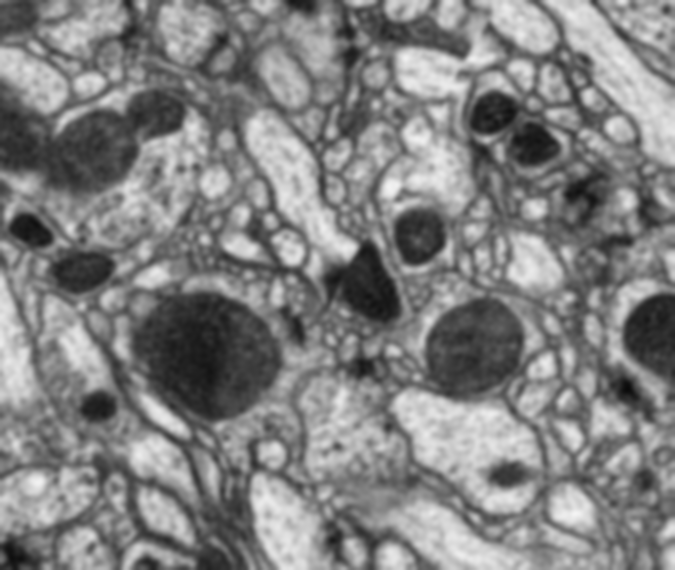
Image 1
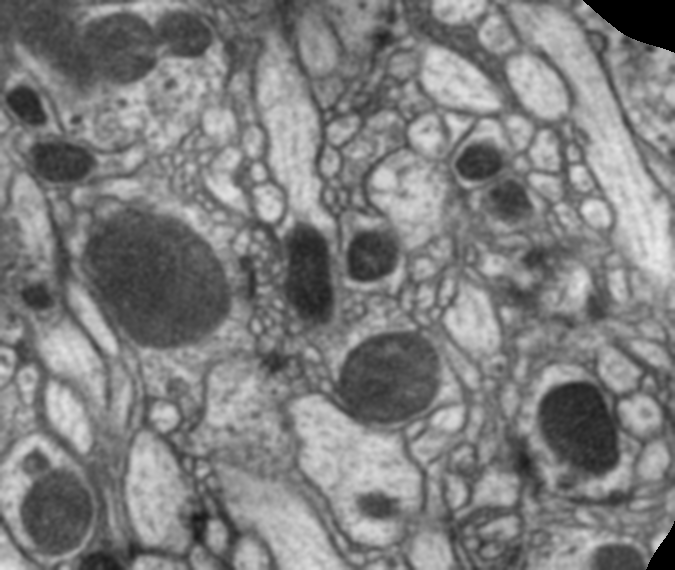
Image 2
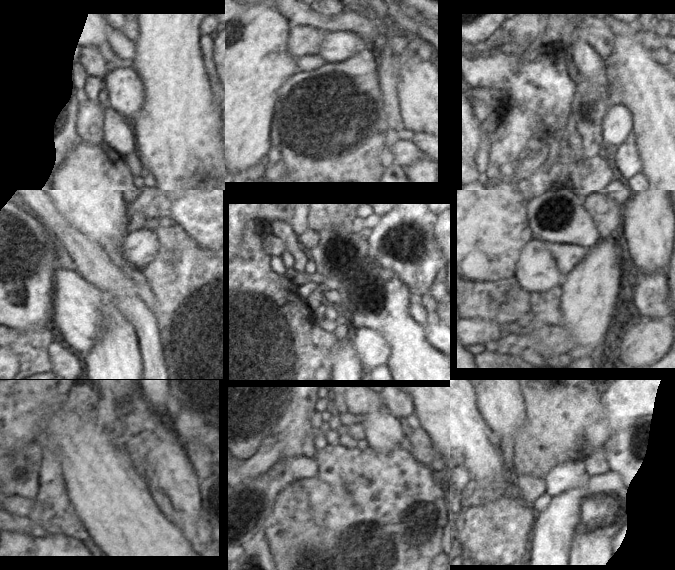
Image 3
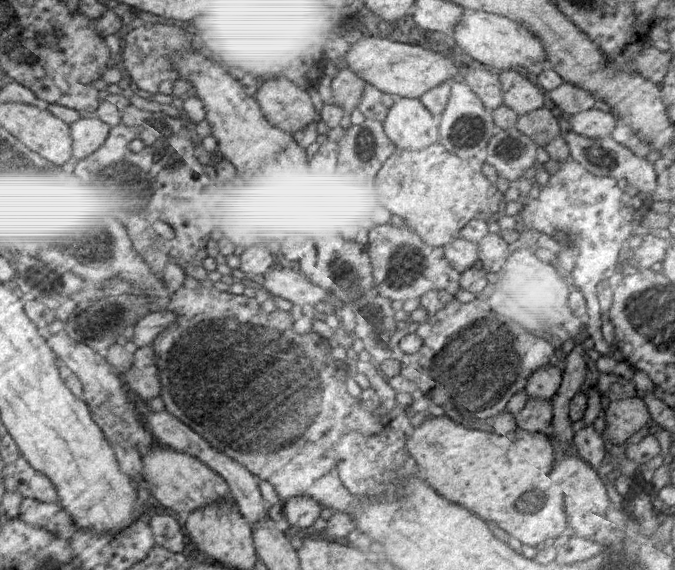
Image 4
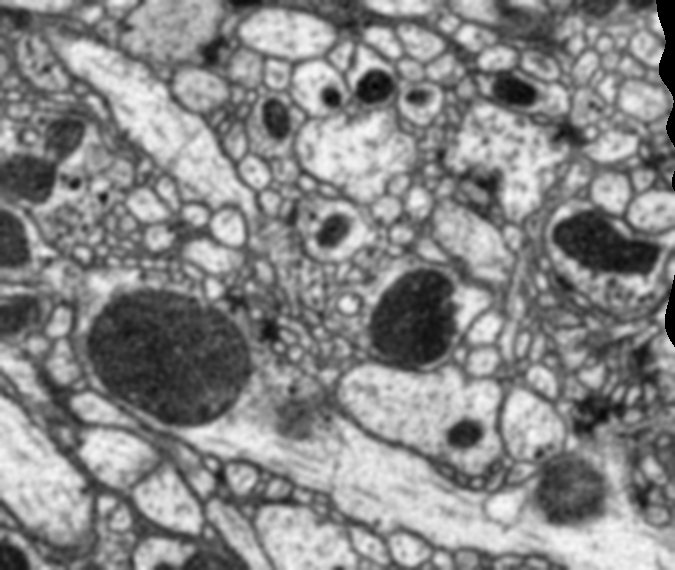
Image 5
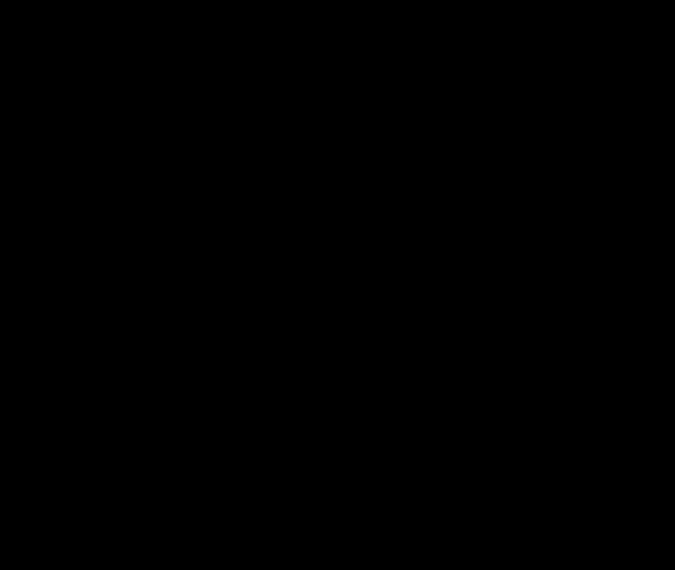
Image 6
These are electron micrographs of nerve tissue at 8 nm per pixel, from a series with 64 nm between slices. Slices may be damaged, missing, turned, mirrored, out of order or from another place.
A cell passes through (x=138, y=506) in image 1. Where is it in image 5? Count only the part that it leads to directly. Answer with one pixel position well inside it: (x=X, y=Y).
(x=164, y=499)

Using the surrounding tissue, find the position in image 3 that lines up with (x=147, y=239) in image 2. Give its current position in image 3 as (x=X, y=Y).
(x=254, y=396)

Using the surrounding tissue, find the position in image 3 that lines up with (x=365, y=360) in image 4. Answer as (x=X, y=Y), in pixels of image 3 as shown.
(x=307, y=265)

